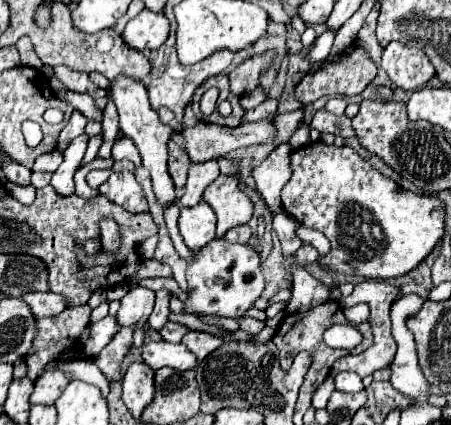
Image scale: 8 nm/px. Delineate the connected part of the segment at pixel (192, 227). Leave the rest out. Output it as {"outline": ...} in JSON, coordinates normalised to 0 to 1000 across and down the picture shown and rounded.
{"outline":[[[443,475],[426,489],[399,494],[395,536],[399,536],[399,555],[408,560],[408,574],[421,588],[439,588],[475,560],[479,508],[461,480]]]}

